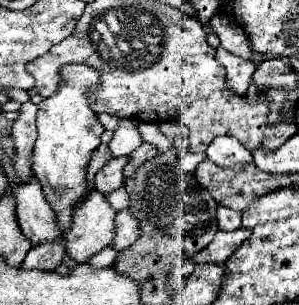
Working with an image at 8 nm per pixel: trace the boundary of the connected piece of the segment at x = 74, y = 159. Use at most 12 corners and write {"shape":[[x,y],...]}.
{"shape":[[64,64],[38,104],[34,174],[60,230],[104,132],[100,72]]}

